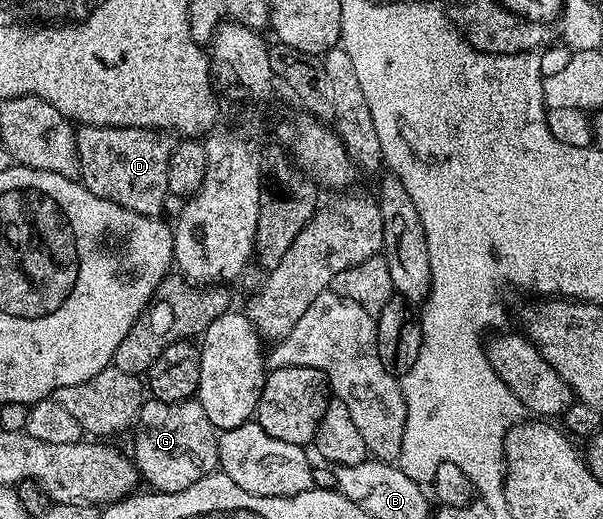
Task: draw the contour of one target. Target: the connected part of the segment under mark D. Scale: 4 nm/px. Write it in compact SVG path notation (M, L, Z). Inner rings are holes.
M81 126L77 130L77 151L81 165L79 181L95 192L95 196L103 196L103 200L111 200L143 216L158 217L164 211L170 193L167 168L171 164L174 145L174 135L168 130L152 130L146 126Z

